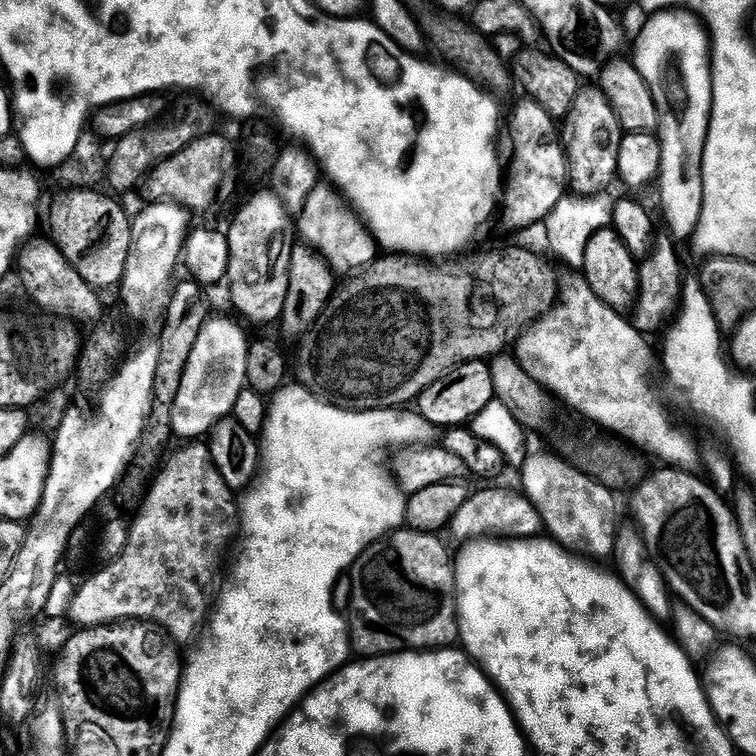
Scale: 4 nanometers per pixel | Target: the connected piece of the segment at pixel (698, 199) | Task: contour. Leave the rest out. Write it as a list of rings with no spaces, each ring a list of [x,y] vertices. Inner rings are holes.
[[[661,10],[649,15],[644,29],[634,40],[634,63],[646,82],[658,117],[658,137],[661,144],[660,206],[670,227],[676,232],[692,234],[699,222],[703,204],[703,151],[712,117],[712,45],[708,29],[699,16],[687,10]]]

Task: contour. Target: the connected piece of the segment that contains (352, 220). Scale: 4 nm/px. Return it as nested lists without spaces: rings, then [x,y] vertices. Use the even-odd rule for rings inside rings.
[[[320,182],[311,191],[311,197],[306,199],[304,231],[298,236],[303,243],[312,245],[328,259],[328,264],[336,274],[356,272],[364,267],[367,269],[378,260],[378,245],[372,237],[371,230],[364,223],[360,213],[348,203],[340,189],[328,182]]]

